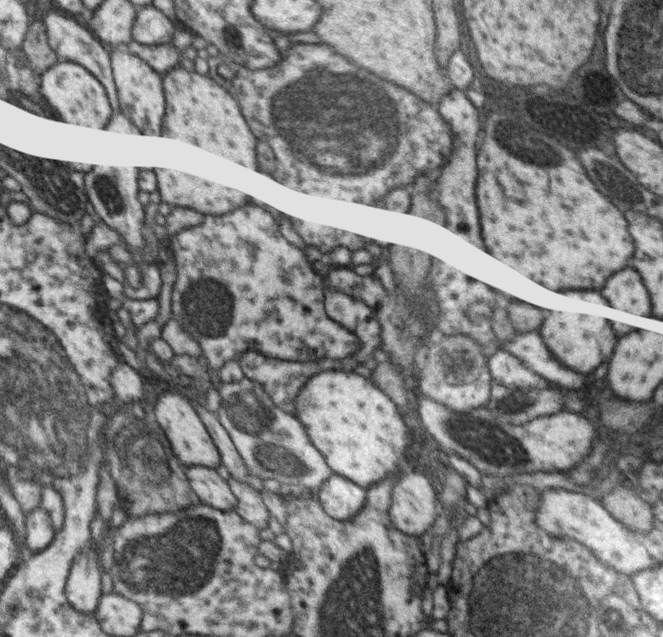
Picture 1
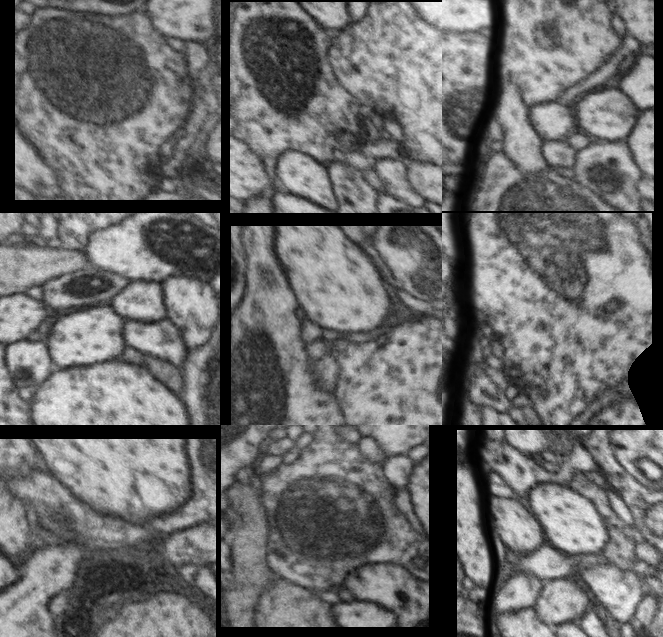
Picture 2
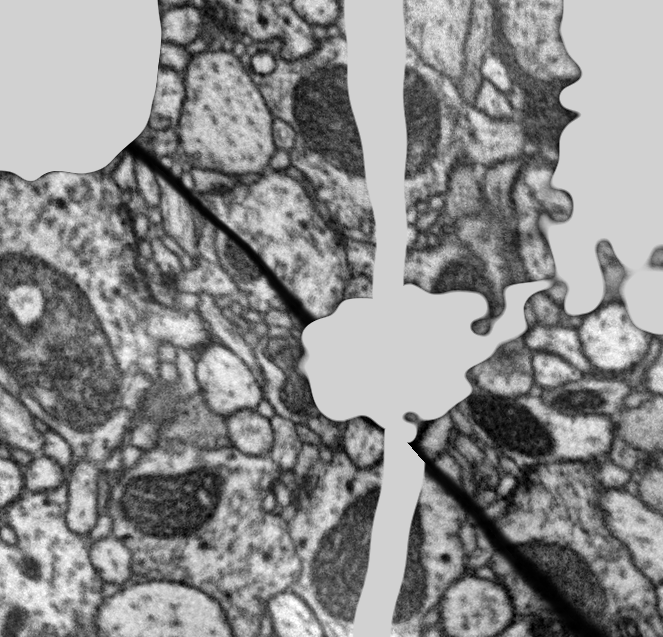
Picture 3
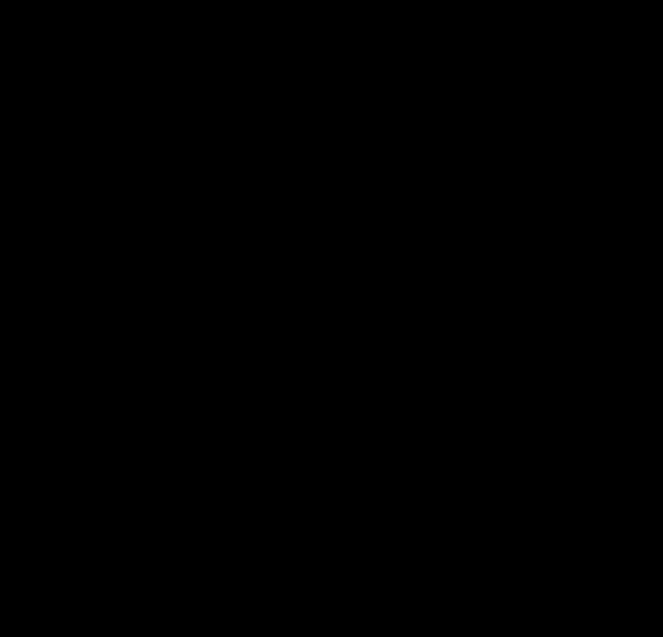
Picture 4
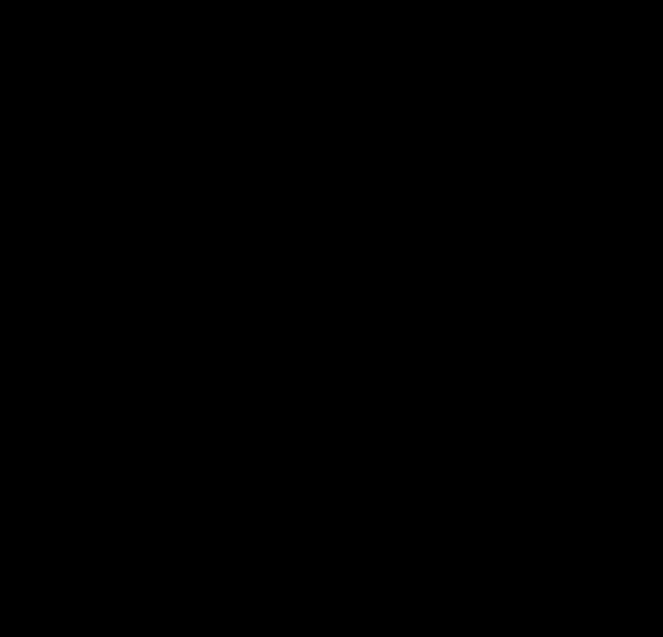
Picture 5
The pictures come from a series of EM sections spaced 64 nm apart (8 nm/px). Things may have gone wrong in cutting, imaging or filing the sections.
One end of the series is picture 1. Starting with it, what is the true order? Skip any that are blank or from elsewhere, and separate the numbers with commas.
1, 3, 2

